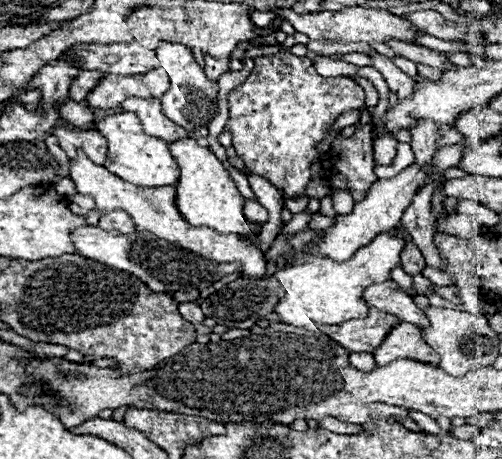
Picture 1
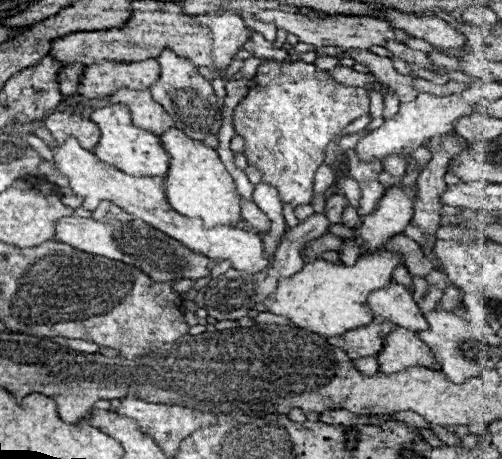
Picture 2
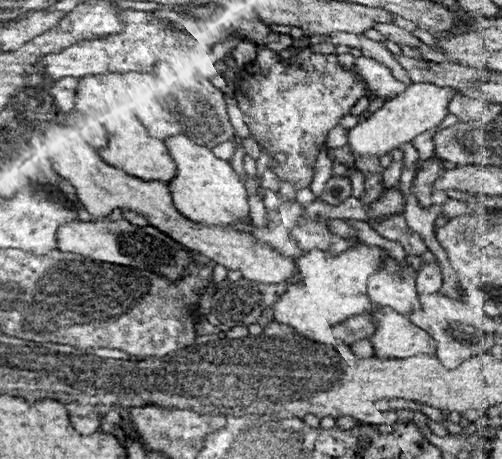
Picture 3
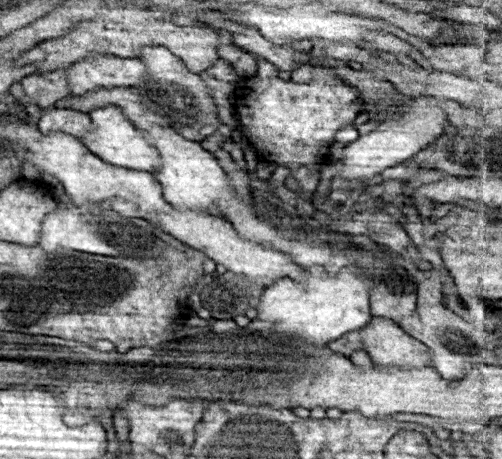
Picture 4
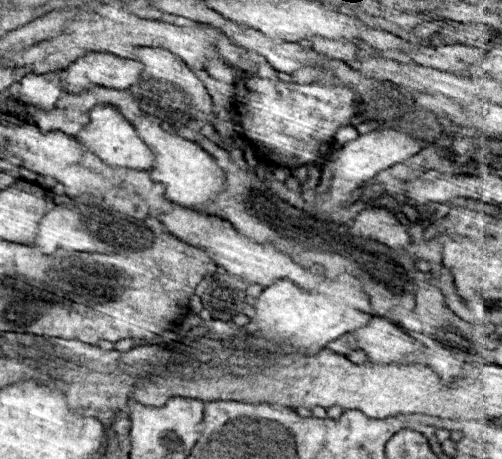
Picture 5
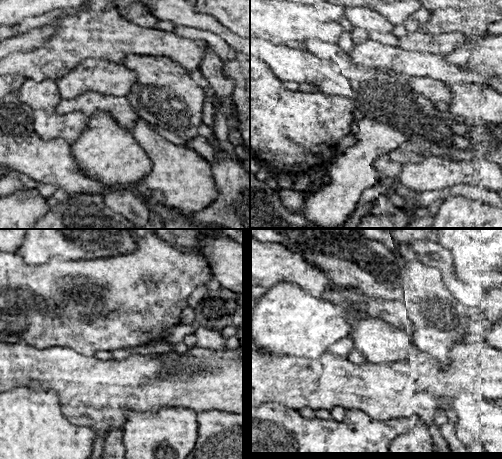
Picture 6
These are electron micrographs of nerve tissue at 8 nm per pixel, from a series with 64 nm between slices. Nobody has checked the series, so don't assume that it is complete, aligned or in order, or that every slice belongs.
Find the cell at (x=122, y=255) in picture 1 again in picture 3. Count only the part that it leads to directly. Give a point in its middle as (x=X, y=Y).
(x=118, y=243)

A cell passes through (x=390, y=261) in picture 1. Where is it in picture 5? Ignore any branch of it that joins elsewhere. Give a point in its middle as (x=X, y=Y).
(x=307, y=321)

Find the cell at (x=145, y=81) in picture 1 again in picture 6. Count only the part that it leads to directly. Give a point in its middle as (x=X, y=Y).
(x=92, y=76)

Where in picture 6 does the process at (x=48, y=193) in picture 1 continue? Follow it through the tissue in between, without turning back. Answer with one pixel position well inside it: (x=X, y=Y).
(x=8, y=223)

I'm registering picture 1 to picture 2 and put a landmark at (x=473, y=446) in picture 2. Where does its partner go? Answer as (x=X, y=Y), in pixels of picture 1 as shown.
(x=467, y=438)

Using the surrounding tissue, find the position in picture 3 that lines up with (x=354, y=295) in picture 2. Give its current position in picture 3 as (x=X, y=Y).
(x=353, y=282)

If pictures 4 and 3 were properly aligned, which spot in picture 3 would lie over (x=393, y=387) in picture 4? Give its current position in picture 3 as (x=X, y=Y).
(x=392, y=374)

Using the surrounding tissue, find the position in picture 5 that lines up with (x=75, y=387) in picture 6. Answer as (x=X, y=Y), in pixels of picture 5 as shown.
(x=83, y=377)

